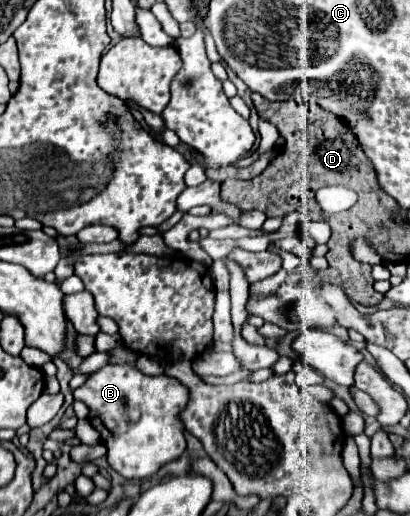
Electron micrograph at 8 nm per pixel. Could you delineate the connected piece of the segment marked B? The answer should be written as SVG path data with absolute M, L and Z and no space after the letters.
M134 363L112 365L92 373L78 389L76 399L90 407L88 421L100 431L102 443L108 447L108 463L126 479L146 479L186 449L180 413L188 403L188 391L174 377L144 375Z

